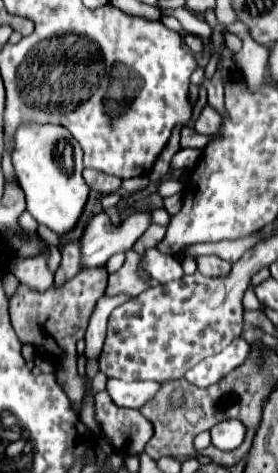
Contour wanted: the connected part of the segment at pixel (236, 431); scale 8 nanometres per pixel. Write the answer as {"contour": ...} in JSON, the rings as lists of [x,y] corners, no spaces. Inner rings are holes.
{"contour":[[[225,419],[211,427],[211,443],[221,451],[233,451],[243,443],[245,425],[237,419]]]}

